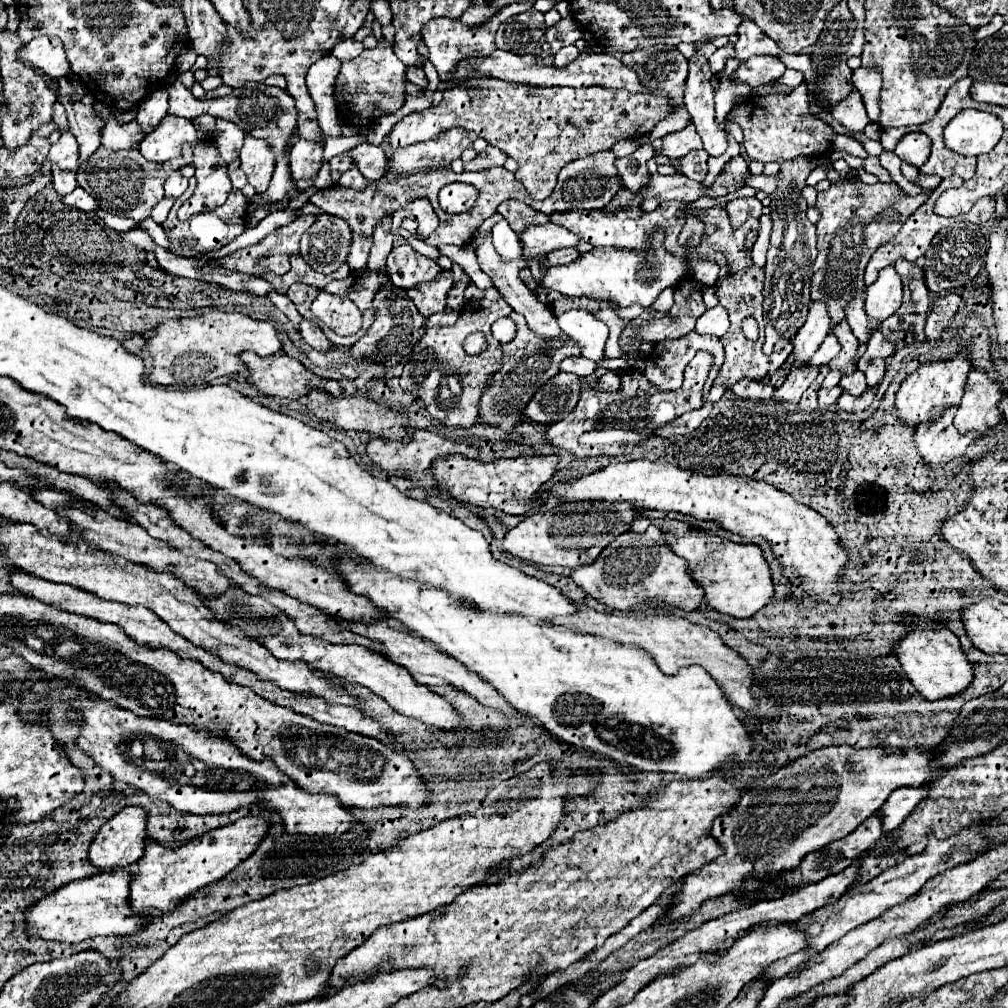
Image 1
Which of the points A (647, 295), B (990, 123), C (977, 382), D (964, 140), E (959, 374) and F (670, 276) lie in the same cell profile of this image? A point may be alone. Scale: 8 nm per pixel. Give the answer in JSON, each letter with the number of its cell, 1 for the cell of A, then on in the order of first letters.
{"A":1,"B":2,"C":3,"D":2,"E":4,"F":1}

